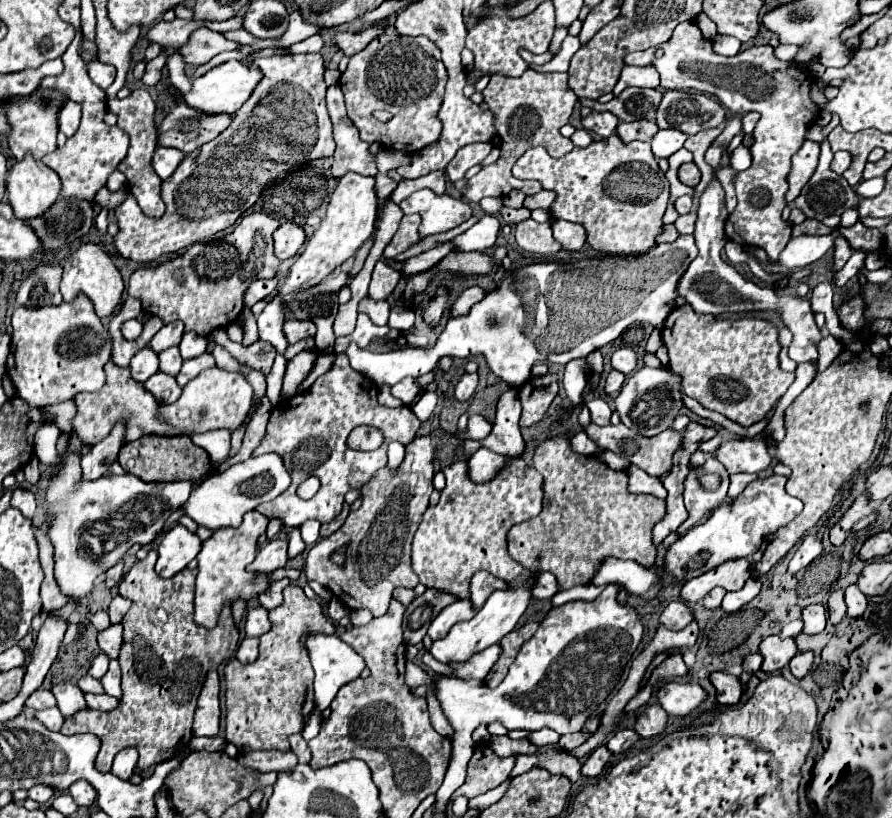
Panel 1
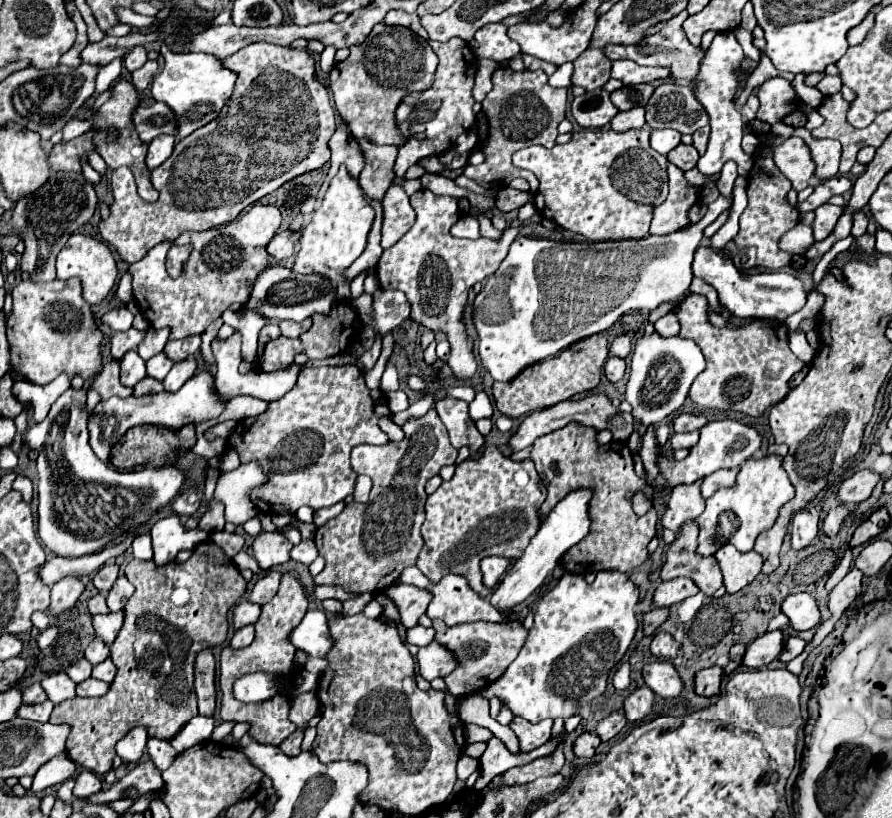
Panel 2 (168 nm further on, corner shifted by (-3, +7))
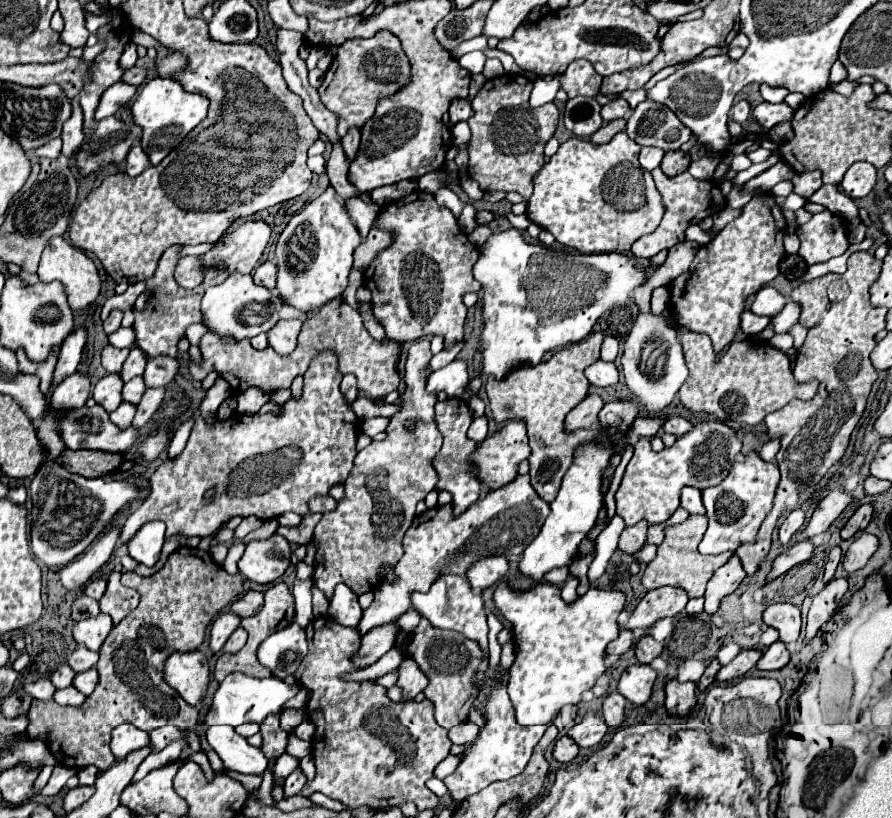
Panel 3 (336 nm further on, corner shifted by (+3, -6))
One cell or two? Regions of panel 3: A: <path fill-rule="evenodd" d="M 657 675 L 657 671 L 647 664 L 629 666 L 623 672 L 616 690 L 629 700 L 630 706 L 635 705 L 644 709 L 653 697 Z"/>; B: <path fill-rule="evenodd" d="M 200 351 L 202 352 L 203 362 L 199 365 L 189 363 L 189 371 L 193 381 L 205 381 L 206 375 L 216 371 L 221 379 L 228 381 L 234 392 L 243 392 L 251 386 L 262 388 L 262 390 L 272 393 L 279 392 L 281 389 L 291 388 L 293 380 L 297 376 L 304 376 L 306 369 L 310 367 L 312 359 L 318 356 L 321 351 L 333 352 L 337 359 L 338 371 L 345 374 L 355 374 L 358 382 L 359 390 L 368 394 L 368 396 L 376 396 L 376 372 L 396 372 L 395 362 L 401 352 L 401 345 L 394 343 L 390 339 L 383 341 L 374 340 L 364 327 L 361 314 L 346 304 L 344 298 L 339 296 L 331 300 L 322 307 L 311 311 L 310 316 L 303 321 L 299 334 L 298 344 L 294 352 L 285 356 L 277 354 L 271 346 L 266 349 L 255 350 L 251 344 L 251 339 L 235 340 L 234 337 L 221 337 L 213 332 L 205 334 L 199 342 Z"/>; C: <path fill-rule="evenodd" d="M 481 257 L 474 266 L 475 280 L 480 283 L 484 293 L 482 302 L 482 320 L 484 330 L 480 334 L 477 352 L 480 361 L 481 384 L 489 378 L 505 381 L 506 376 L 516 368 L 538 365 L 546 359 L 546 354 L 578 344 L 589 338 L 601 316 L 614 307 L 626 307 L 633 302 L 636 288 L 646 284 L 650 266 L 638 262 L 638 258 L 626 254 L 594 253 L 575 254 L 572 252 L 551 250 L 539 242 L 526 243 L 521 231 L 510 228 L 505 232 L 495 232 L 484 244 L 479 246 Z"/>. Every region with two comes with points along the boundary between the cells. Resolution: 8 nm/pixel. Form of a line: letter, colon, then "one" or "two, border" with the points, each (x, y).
A: one
B: one
C: one

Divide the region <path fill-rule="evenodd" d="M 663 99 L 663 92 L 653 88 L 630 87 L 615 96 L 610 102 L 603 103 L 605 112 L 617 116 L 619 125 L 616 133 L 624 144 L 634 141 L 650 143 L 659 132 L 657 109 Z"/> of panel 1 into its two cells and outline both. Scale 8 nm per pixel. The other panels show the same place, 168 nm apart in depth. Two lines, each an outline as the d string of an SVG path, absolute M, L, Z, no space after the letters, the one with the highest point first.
M630 87L610 102L603 103L603 108L605 112L609 110L610 113L615 114L621 122L656 120L661 99L663 99L661 90Z
M636 120L633 122L619 122L616 133L622 138L624 144L634 141L650 143L653 136L659 132L660 128L656 120Z

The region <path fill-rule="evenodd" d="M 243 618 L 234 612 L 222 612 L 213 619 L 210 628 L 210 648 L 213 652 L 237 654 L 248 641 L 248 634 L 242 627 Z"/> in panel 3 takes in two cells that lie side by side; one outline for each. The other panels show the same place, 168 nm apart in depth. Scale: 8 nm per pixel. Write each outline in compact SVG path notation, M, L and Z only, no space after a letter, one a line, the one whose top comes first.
M222 612L219 616L213 619L210 628L210 648L213 652L219 652L224 647L224 644L234 633L236 628L242 626L243 618L234 614L234 612Z
M242 626L236 628L234 633L230 635L230 638L228 638L226 644L224 644L221 652L227 654L237 654L240 650L242 650L242 648L244 648L246 641L248 641L248 634L245 632L245 628Z

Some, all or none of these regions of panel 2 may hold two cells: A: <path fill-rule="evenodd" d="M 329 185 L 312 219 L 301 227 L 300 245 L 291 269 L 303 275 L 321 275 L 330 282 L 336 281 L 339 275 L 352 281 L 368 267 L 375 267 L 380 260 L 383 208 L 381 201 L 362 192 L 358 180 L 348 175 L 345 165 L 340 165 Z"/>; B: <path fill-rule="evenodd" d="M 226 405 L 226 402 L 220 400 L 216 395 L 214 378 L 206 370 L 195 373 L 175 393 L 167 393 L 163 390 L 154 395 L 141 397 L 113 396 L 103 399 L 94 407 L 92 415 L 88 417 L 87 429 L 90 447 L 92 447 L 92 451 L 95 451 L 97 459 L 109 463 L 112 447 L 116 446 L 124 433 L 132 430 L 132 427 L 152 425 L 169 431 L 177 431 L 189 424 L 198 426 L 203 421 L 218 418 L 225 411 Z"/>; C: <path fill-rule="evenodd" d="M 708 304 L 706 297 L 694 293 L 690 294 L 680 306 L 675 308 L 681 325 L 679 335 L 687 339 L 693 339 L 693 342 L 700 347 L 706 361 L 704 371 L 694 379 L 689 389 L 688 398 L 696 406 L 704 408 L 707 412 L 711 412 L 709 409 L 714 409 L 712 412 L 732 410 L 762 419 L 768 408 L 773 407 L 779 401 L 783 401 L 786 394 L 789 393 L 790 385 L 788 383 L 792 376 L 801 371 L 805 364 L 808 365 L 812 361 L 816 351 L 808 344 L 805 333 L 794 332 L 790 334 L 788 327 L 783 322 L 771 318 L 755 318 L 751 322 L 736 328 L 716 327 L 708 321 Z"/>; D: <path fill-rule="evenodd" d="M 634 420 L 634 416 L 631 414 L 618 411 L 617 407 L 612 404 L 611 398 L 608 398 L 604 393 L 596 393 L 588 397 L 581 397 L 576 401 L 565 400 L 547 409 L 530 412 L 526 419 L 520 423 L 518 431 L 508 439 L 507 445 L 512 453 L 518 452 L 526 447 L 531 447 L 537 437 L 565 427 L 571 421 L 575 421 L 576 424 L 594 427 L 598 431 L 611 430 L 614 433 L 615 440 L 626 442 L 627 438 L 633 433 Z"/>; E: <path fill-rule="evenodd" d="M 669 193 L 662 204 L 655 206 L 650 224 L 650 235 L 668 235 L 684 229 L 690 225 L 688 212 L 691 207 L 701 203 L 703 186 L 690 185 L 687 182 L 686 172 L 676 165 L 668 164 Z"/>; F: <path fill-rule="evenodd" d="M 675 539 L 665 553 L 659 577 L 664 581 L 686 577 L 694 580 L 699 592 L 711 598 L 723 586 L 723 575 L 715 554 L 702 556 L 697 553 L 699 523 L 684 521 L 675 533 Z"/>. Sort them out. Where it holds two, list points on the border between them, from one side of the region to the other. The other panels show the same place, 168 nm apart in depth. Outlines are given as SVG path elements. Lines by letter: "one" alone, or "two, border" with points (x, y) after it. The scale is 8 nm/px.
A: two, border (365, 195), (364, 197), (374, 212), (371, 229), (368, 232), (363, 251), (343, 274)
B: one
C: two, border (790, 334), (788, 338), (789, 348), (805, 363)
D: one
E: one
F: one

